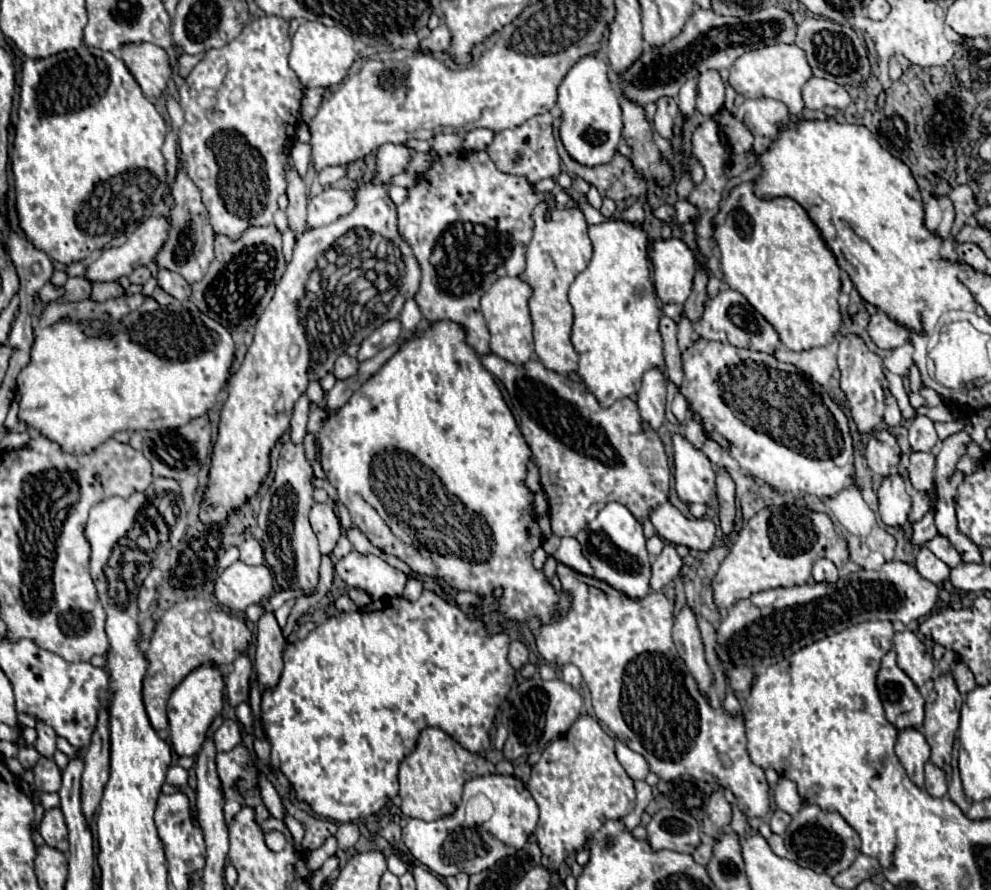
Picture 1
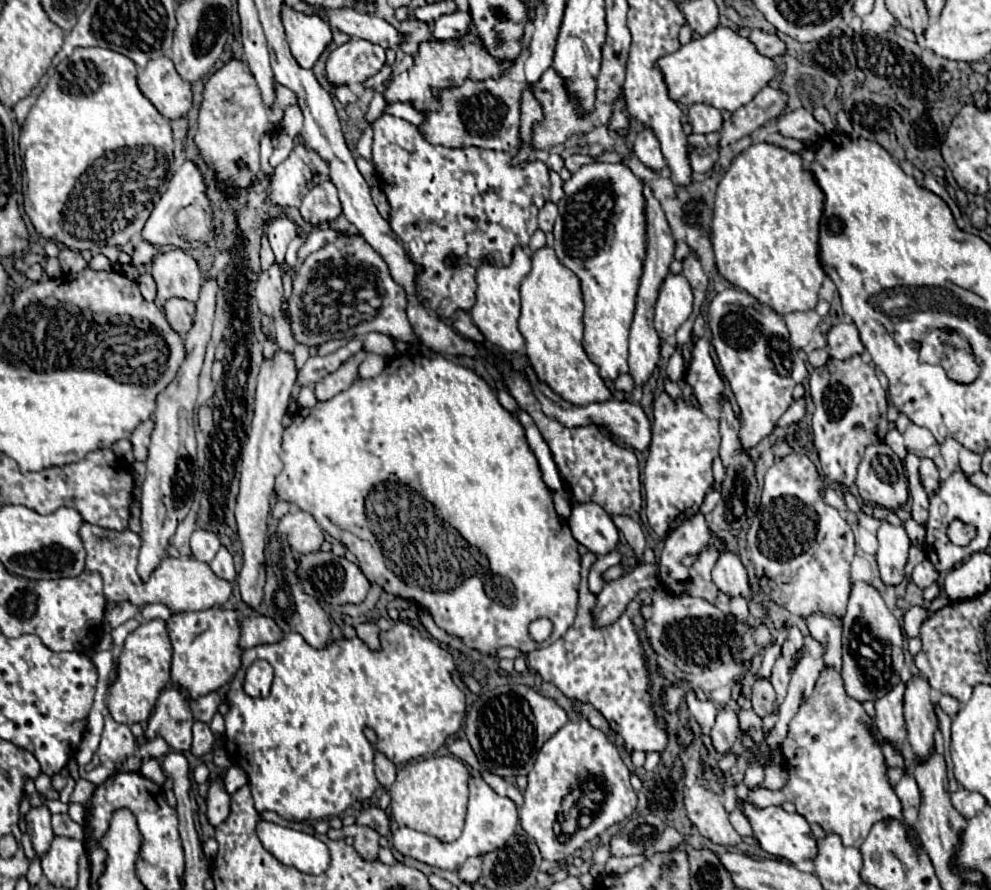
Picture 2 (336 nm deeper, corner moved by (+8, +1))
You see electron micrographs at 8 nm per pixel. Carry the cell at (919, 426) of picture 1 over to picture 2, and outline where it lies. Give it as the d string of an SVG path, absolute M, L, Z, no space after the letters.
M922 458L920 460L920 482L922 482L924 490L928 492L928 496L932 496L934 490L938 488L938 482L940 482L938 468L936 468L936 464L930 458Z

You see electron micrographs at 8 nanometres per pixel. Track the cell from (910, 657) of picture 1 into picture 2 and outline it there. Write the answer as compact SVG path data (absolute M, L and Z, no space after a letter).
M912 676L906 684L904 718L908 726L908 742L914 754L918 754L918 758L926 758L934 746L938 718L930 700L930 684L922 676Z

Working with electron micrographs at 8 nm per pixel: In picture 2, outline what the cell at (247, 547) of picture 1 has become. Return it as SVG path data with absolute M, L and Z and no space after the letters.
M222 546L216 554L216 558L210 562L210 568L214 570L214 574L218 574L220 578L226 580L234 580L236 578L236 568L234 568L234 560L232 554Z

